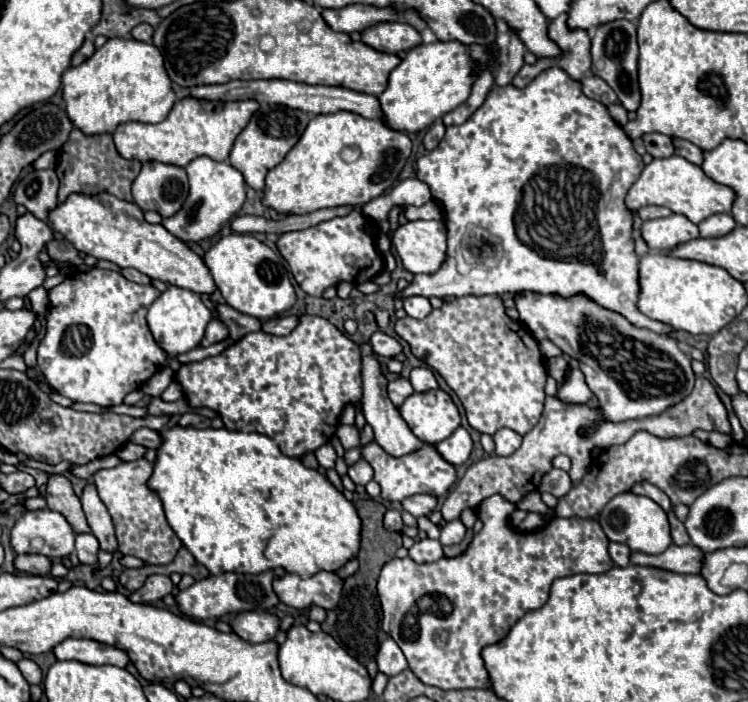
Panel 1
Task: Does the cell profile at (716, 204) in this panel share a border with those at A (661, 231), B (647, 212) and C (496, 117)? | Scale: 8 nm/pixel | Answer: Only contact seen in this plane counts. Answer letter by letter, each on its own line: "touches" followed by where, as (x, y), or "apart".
A: touches (685, 217)
B: touches (656, 205)
C: touches (629, 190)

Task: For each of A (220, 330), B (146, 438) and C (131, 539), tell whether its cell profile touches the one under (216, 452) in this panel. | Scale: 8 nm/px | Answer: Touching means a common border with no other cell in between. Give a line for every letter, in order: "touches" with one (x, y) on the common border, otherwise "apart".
A: apart
B: touches (160, 440)
C: touches (162, 507)

